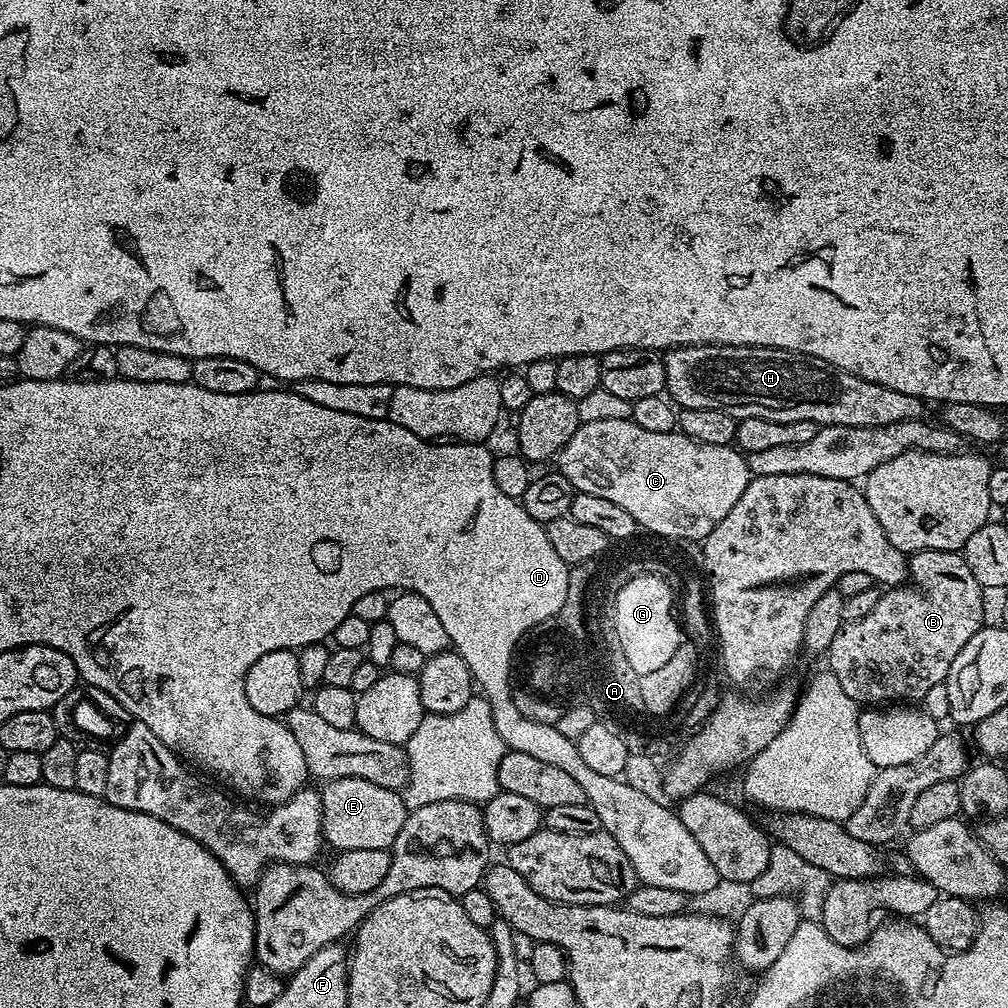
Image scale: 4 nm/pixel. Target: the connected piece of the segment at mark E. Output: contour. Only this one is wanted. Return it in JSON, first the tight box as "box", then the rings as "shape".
{"box":[320,778,410,852],"shape":[[[362,778],[329,780],[323,785],[320,797],[325,841],[342,852],[391,849],[410,811],[397,789],[374,786],[374,782],[366,782]]]}

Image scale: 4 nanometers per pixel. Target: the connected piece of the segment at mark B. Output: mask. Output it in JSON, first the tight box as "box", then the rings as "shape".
{"box":[826,550,985,706],"shape":[[[922,550],[921,552],[913,552],[908,556],[908,575],[910,584],[916,588],[908,588],[909,586],[892,586],[887,590],[881,591],[878,602],[874,605],[874,610],[870,610],[870,614],[866,614],[857,620],[850,620],[841,624],[838,634],[834,634],[834,642],[830,642],[830,646],[826,650],[828,656],[827,671],[834,674],[834,678],[838,678],[838,683],[842,685],[842,690],[846,690],[846,694],[850,694],[850,698],[855,700],[860,706],[884,706],[889,702],[920,702],[933,686],[945,683],[950,674],[950,666],[954,666],[954,658],[958,658],[962,646],[966,646],[966,642],[970,642],[970,638],[974,638],[974,634],[978,634],[980,628],[985,627],[984,620],[984,596],[985,589],[981,588],[978,578],[974,578],[970,566],[966,566],[963,555],[960,552],[947,552],[946,550]]]}

